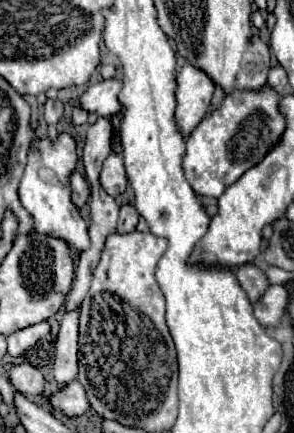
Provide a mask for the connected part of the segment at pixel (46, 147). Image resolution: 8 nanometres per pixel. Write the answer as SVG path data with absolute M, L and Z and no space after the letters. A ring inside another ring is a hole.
M59 133L55 141L49 139L49 135L35 137L33 147L29 151L25 173L21 177L19 201L31 213L35 231L51 233L53 237L63 237L73 251L81 253L89 245L87 223L83 221L83 217L79 215L77 207L71 201L71 185L69 185L69 179L77 169L77 163L79 159L75 139L69 133Z

